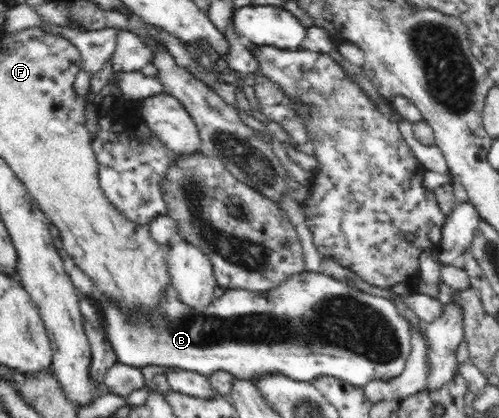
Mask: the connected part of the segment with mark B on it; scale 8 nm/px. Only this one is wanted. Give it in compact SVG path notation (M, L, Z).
M63 254L63 265L66 273L71 278L73 285L76 286L77 293L80 297L88 298L92 300L96 306L100 306L102 310L103 330L105 331L105 339L110 344L110 347L114 350L118 362L124 365L138 367L142 369L144 366L166 366L167 368L180 368L186 371L192 371L199 375L210 377L210 375L216 373L216 371L226 371L230 373L234 378L241 378L248 381L254 381L265 374L282 374L282 376L288 377L288 379L294 382L312 382L318 377L330 377L346 381L351 385L364 387L366 383L370 381L386 381L398 378L406 367L406 360L411 354L411 326L410 323L398 314L395 303L382 297L374 297L374 295L368 295L360 291L354 286L350 286L340 280L334 279L332 276L322 272L310 272L302 271L292 275L286 282L278 285L270 291L249 291L243 289L226 289L224 295L219 299L214 299L208 307L204 307L202 311L189 311L186 307L181 307L180 302L175 298L166 298L166 301L162 301L154 312L158 312L152 319L143 319L143 315L127 315L127 311L121 309L111 301L110 299L103 299L103 295L97 293L96 286L90 280L90 277L86 273L83 273L73 261L72 258Z

